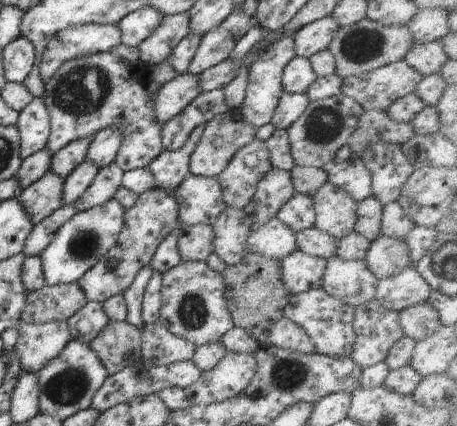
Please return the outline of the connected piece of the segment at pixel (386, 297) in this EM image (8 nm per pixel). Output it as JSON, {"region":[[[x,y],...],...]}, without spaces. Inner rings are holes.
{"region":[[[412,264],[409,268],[378,281],[375,300],[386,309],[397,311],[428,302],[431,287]]]}

